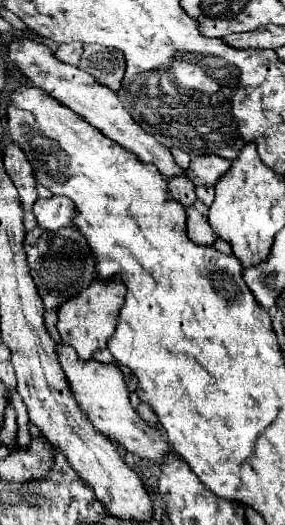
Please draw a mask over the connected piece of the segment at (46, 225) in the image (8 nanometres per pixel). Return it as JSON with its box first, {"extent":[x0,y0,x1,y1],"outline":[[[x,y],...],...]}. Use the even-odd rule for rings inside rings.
{"extent":[32,197,76,231],"outline":[[[50,197],[50,199],[38,199],[32,211],[38,219],[38,227],[52,231],[72,225],[76,205],[68,197]]]}

